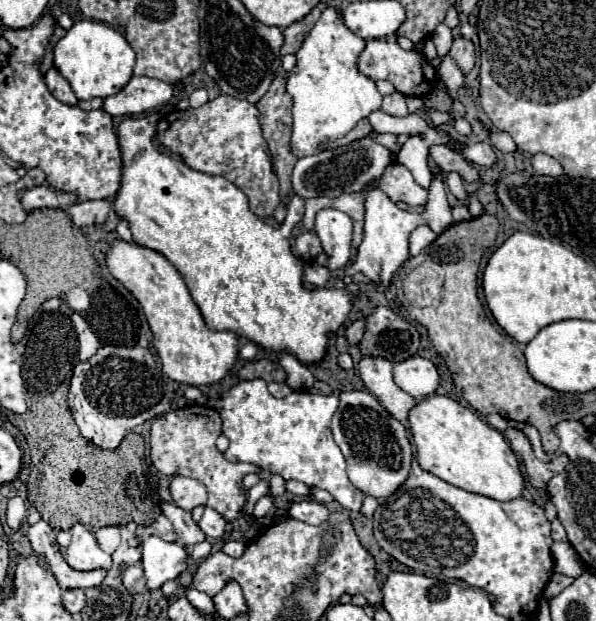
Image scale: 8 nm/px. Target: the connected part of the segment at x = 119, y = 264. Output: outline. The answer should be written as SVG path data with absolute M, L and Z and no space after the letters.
M117 240L107 252L109 272L139 300L153 332L153 346L163 362L163 374L177 384L213 386L227 376L239 356L239 336L235 332L211 330L193 302L175 266L161 254Z

